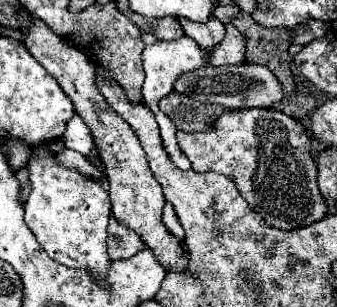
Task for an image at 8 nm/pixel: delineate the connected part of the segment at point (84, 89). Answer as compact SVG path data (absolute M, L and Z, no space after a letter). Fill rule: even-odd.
M37 17L33 19L35 19L33 27L21 29L25 37L23 43L31 51L31 55L47 69L47 73L57 79L61 89L73 101L75 111L89 127L93 143L97 151L101 151L101 165L105 167L105 177L109 181L113 217L119 219L119 223L131 227L145 241L145 245L153 251L153 255L157 255L165 271L185 271L185 267L189 267L189 259L185 259L185 243L177 239L161 219L165 205L161 185L153 179L153 173L149 171L145 159L145 151L141 151L141 143L137 135L133 135L129 123L125 123L125 119L121 119L121 115L117 115L105 103L105 97L97 91L95 65L87 59L87 55L71 47L69 41L57 37L41 19Z

